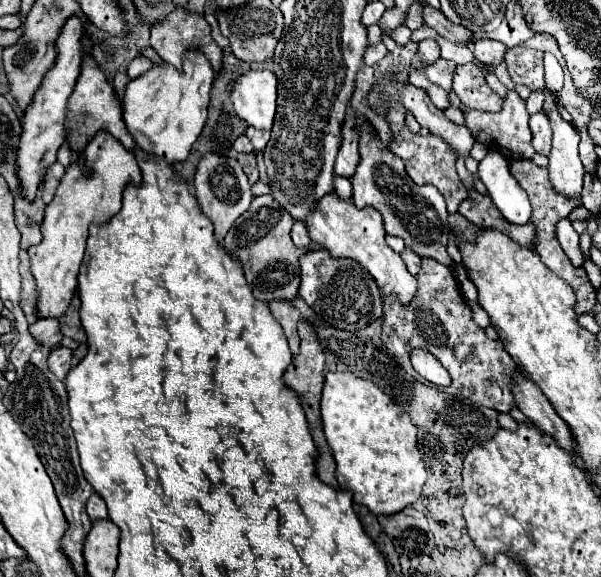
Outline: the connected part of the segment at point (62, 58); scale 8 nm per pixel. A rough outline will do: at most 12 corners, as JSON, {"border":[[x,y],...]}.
{"border":[[70,17],[58,55],[22,119],[20,193],[34,201],[66,141],[66,101],[80,75],[82,23]]}

